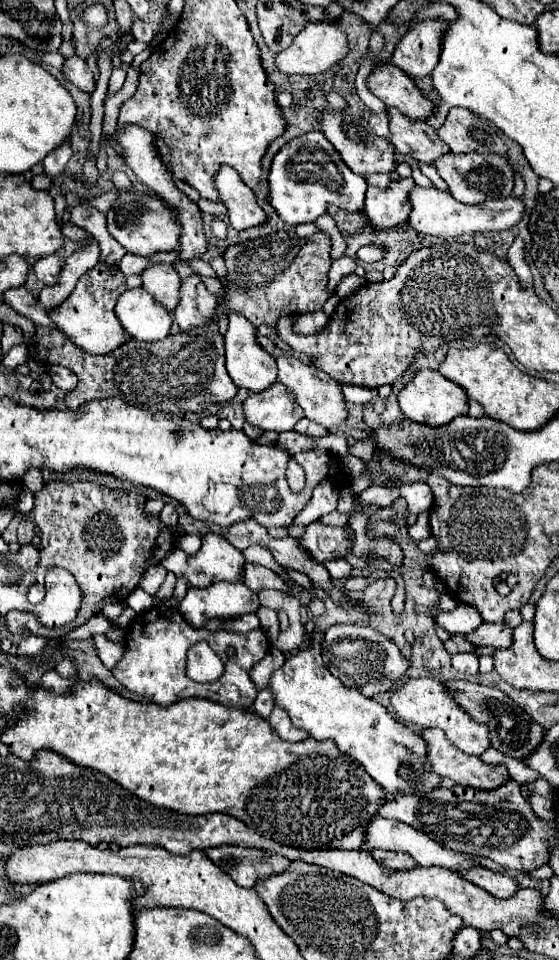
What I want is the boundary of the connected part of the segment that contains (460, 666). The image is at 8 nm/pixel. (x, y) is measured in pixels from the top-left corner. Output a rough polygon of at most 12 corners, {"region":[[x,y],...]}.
{"region":[[454,654],[452,666],[458,672],[478,674],[476,654]]}

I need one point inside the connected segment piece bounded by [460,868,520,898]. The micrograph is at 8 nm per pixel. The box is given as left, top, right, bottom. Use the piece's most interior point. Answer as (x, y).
(500, 885)

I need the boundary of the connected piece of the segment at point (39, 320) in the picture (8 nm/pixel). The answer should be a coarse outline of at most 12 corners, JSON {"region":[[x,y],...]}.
{"region":[[12,288],[4,302],[36,326],[56,328],[26,288]]}

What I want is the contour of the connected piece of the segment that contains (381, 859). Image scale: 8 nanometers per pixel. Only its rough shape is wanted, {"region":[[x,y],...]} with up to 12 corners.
{"region":[[370,850],[372,858],[386,870],[402,872],[416,868],[416,860],[404,854]]}

